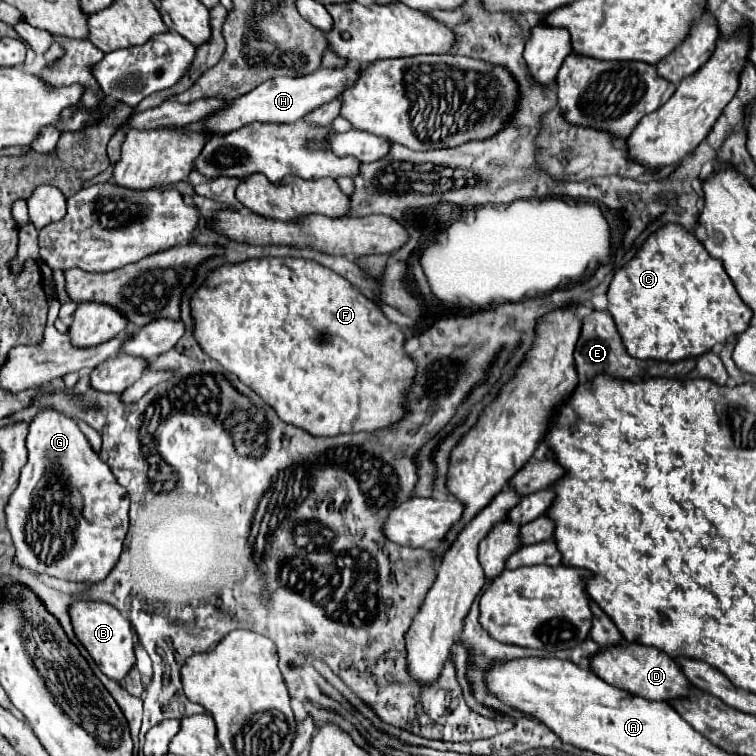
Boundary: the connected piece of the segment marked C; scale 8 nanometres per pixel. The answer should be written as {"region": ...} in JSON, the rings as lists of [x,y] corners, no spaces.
{"region":[[[667,224],[647,238],[637,256],[613,276],[607,300],[607,310],[617,324],[627,352],[639,360],[679,362],[703,356],[715,344],[725,344],[727,338],[741,334],[751,320],[751,308],[739,298],[721,262],[711,258],[703,244],[679,224]]]}

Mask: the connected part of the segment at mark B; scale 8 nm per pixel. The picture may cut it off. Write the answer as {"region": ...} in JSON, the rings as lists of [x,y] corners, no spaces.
{"region":[[[77,600],[69,606],[69,618],[75,630],[75,636],[85,646],[89,656],[101,668],[105,676],[111,680],[121,682],[131,666],[135,666],[135,652],[133,652],[133,626],[131,622],[117,612],[111,604],[99,600]]]}

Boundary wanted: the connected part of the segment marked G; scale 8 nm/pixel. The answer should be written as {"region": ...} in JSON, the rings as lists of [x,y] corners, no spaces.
{"region":[[[43,410],[29,426],[29,460],[21,470],[19,486],[5,508],[7,528],[15,546],[15,562],[35,574],[95,584],[109,576],[119,562],[129,526],[129,494],[113,478],[109,466],[93,452],[79,426],[55,410]]]}

